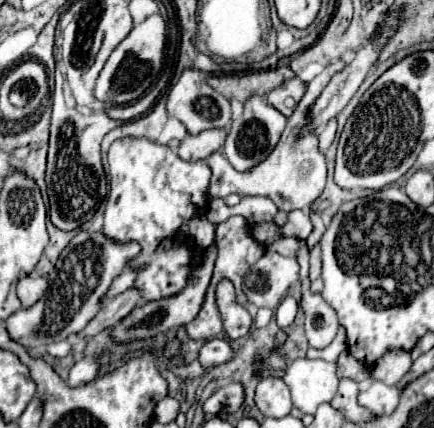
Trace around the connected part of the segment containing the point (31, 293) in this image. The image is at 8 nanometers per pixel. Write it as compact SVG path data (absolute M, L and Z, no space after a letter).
M29 274L23 280L19 280L19 284L17 284L17 296L25 308L33 306L43 296L45 290L47 290L47 280L43 276Z

